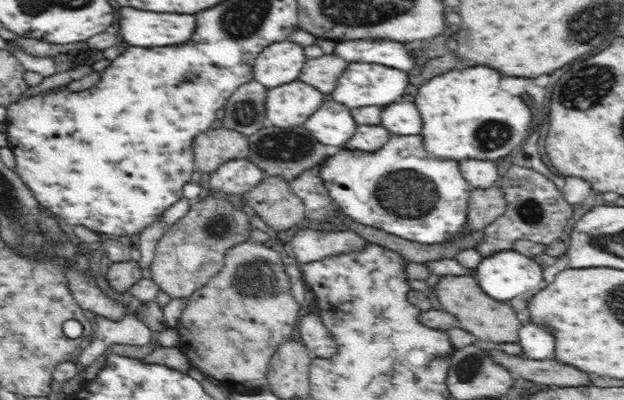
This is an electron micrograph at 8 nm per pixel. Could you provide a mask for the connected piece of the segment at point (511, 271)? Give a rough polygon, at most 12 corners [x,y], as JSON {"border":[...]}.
{"border":[[507,249],[482,258],[473,275],[508,301],[544,283],[542,266]]}

